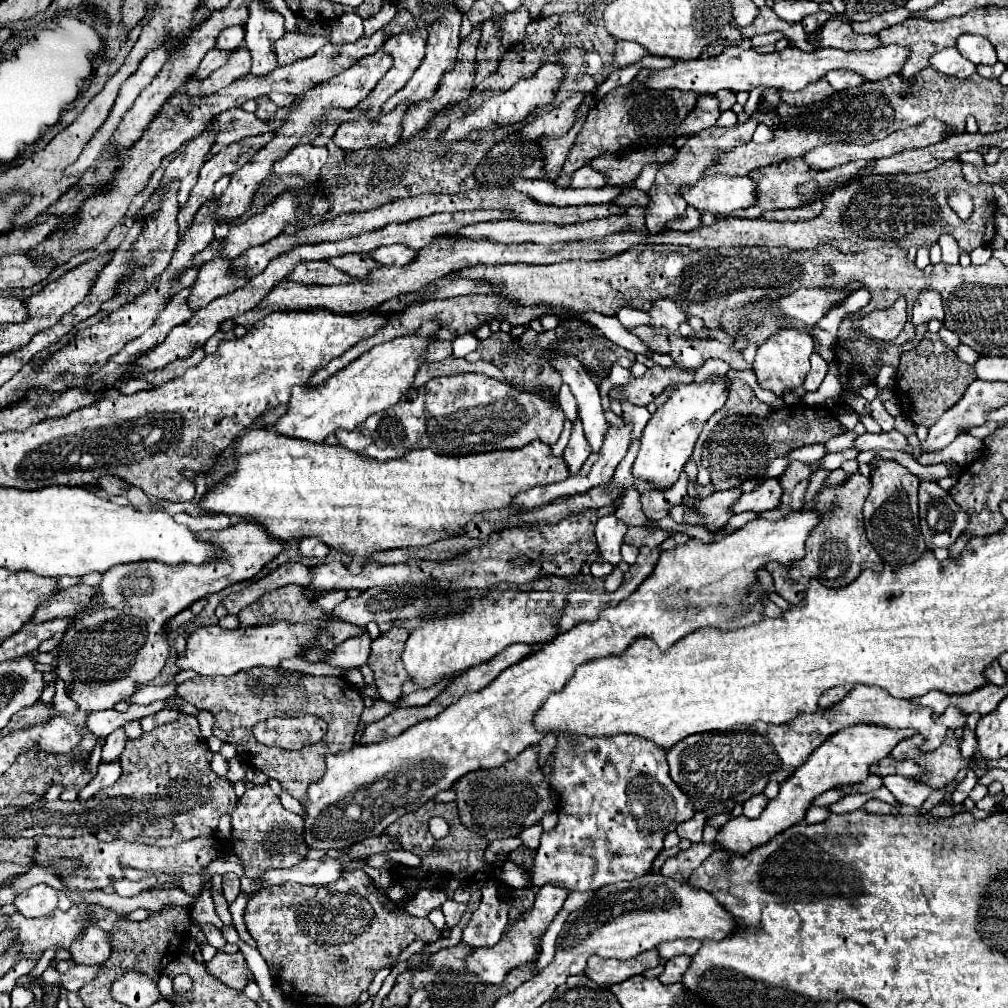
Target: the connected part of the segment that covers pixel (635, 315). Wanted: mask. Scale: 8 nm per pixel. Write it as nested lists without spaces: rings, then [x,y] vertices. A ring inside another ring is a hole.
[[[631,308],[620,309],[616,316],[622,325],[626,328],[649,324],[650,321],[650,315],[648,312]]]

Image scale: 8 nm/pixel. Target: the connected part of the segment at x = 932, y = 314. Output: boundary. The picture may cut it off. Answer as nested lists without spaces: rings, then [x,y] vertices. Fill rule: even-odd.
[[[921,291],[921,295],[917,297],[913,311],[911,311],[911,321],[913,325],[921,325],[921,323],[929,323],[931,319],[939,319],[941,323],[945,321],[943,317],[943,305],[941,305],[941,295],[935,291]]]

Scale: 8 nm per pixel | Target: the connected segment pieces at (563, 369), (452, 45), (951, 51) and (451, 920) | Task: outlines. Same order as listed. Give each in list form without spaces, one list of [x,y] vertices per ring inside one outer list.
[[[559,357],[553,359],[555,367],[561,373],[563,383],[571,387],[573,397],[577,399],[577,411],[579,419],[585,427],[585,437],[593,449],[593,453],[599,453],[609,429],[609,423],[605,419],[605,411],[601,409],[601,395],[593,379],[587,371],[583,371],[579,359],[575,357]]]
[[[445,3],[445,13],[441,17],[441,21],[437,23],[431,23],[427,29],[429,29],[429,41],[427,41],[427,55],[423,57],[421,65],[417,67],[417,71],[413,73],[411,81],[401,89],[397,91],[391,99],[387,99],[387,103],[383,105],[383,113],[385,111],[391,111],[391,107],[403,103],[403,101],[411,101],[411,103],[417,103],[421,99],[431,99],[439,81],[441,81],[441,75],[443,71],[449,71],[455,63],[455,57],[457,57],[457,47],[459,47],[459,27],[461,27],[461,13],[457,11],[455,3]]]
[[[945,47],[931,57],[931,67],[935,67],[943,75],[951,75],[957,79],[967,79],[975,73],[975,65],[967,61],[957,47]]]
[[[447,900],[442,905],[442,912],[445,916],[445,921],[450,929],[455,927],[460,922],[463,914],[467,909],[465,906],[458,907],[457,905],[454,904],[463,904],[463,903],[458,903],[454,900]]]

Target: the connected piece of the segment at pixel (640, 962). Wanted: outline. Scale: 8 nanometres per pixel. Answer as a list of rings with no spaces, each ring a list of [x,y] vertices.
[[[655,949],[637,955],[635,959],[627,959],[627,961],[619,961],[619,959],[603,959],[599,955],[589,957],[587,967],[585,967],[585,975],[589,979],[593,979],[599,987],[611,987],[615,983],[621,983],[623,979],[629,979],[633,975],[643,973],[645,969],[651,969],[659,963],[659,955]]]

